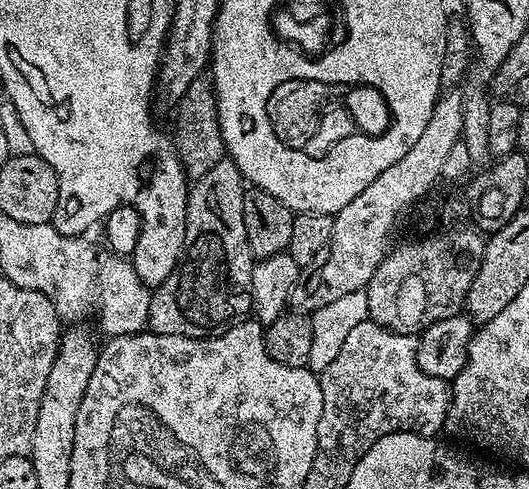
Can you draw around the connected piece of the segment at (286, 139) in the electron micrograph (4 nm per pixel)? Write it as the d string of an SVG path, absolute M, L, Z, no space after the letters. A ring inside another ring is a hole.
M298 73L296 76L289 76L269 92L268 106L264 113L281 148L313 162L323 162L336 144L345 142L346 138L358 136L348 119L348 90L351 82L354 84L354 91L365 84L365 81L357 78L345 81L337 73L310 84Z

